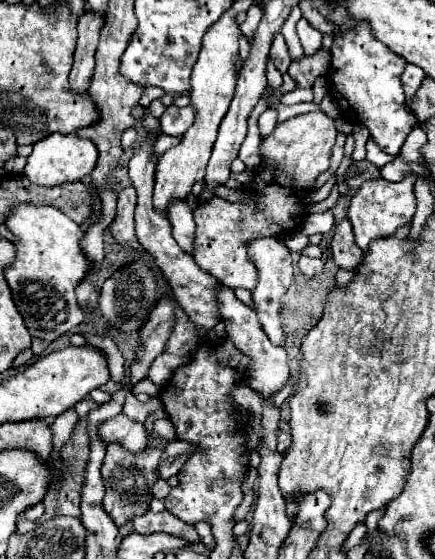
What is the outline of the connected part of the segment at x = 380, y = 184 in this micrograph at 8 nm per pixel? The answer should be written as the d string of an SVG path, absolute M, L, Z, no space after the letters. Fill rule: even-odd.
M409 174L409 178L403 178L399 182L389 182L385 178L375 178L375 180L363 182L363 186L357 190L357 194L351 198L351 204L349 204L349 220L353 224L355 242L361 250L367 250L371 240L393 236L397 228L411 222L411 218L415 214L415 206L417 206L417 200L413 194L415 180L417 178L413 178L413 174Z

